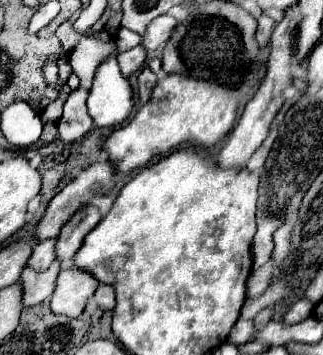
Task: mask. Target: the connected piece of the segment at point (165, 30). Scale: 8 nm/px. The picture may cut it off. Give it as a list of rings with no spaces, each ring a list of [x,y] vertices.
[[[159,16],[155,18],[149,28],[147,28],[147,34],[143,36],[143,46],[147,50],[157,50],[161,44],[165,44],[171,36],[171,32],[175,30],[177,26],[177,20],[173,16]]]

